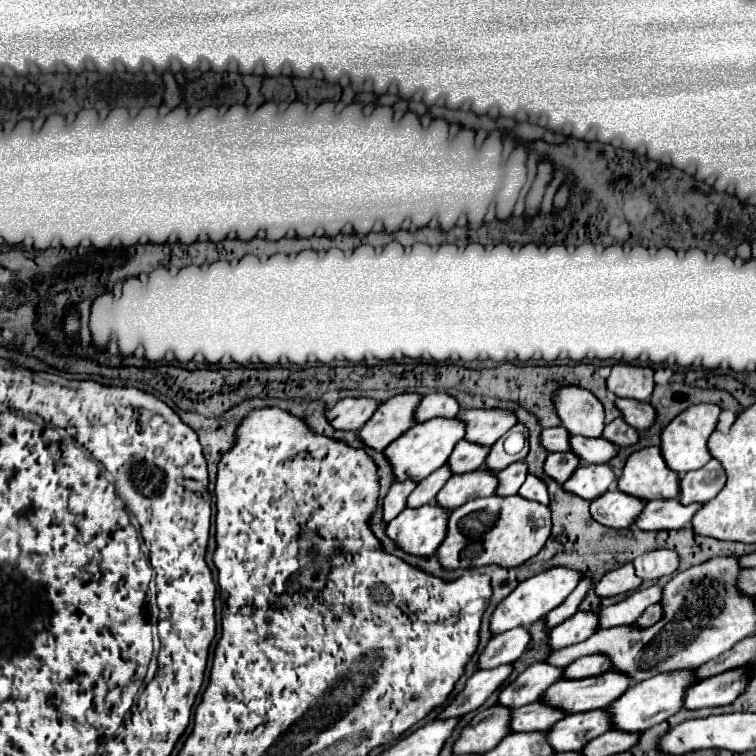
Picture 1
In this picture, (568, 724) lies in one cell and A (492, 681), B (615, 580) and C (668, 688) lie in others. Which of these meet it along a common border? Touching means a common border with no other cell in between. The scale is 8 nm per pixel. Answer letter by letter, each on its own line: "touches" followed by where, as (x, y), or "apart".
A: apart
B: apart
C: touches (606, 718)

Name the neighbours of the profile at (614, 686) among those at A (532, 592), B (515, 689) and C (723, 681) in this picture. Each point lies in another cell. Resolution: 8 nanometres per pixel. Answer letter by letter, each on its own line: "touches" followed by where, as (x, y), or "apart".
A: apart
B: touches (548, 687)
C: apart

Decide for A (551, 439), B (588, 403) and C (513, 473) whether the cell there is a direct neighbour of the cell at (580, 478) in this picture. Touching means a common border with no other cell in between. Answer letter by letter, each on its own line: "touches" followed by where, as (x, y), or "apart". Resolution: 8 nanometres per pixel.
A: apart
B: apart
C: apart

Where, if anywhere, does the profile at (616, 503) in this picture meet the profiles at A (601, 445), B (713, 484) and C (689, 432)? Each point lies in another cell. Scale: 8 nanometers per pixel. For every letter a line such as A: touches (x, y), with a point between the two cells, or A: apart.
A: apart
B: apart
C: apart

